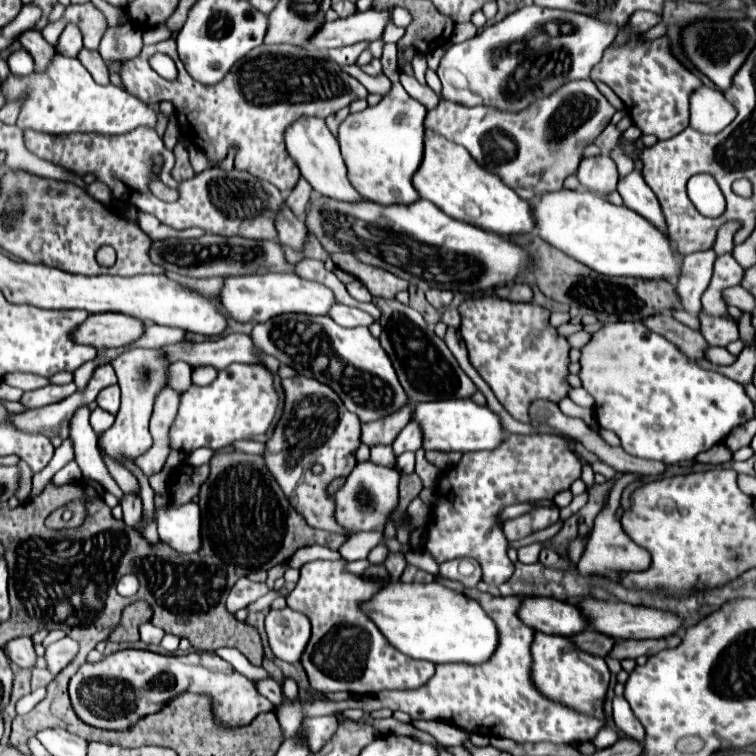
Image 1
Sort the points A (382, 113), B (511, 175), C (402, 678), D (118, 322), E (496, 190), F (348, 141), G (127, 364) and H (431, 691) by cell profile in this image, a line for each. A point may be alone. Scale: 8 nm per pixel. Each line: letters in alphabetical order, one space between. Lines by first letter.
A F
B
C
D
E
G
H

